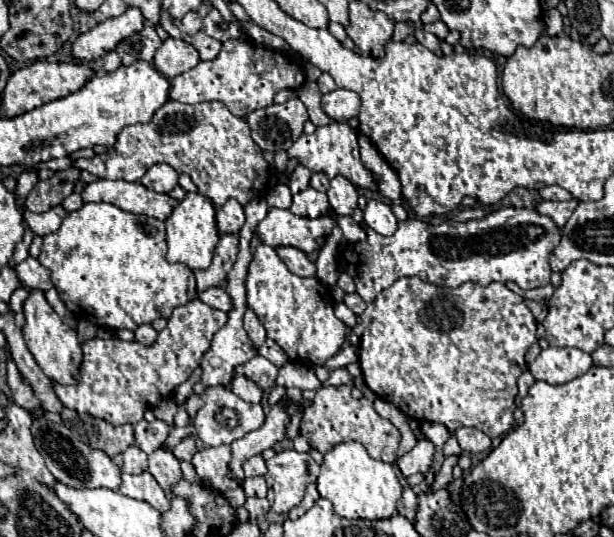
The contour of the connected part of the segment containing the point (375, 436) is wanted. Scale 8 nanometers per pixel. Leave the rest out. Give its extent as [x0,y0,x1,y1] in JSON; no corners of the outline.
[301,386,401,462]

